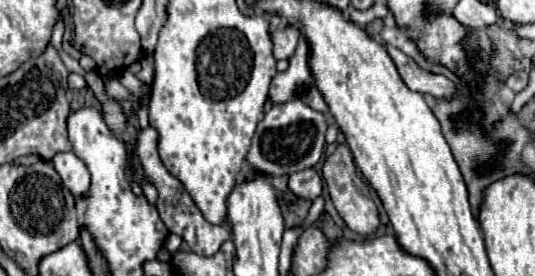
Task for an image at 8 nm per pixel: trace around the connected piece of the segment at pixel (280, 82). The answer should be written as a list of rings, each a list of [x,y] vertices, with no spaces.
[[[301,36],[295,54],[289,58],[289,68],[285,72],[279,72],[271,82],[271,90],[269,90],[271,102],[275,104],[287,102],[295,96],[295,92],[301,92],[313,82],[311,72],[307,68],[307,58],[309,58],[309,48],[305,38]]]

